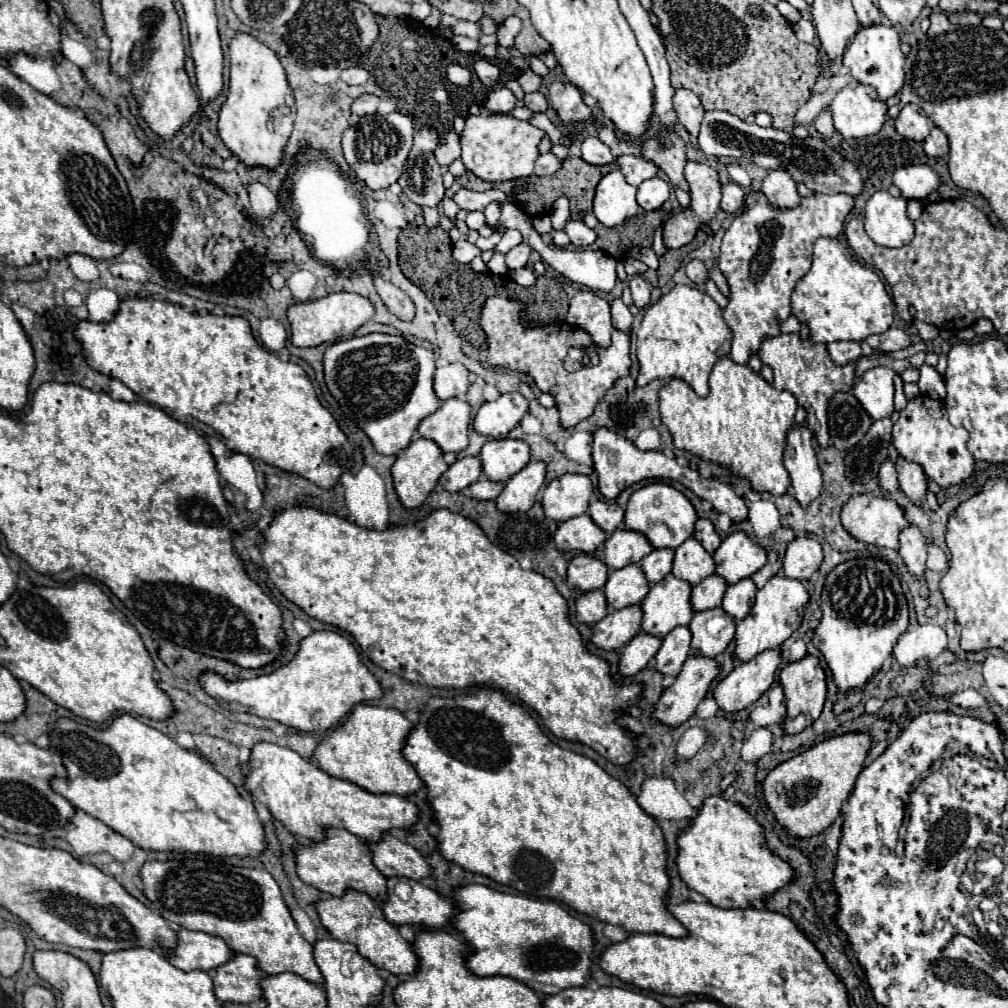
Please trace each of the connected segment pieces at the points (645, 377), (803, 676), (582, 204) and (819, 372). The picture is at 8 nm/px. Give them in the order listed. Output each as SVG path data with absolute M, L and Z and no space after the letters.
M676 285L670 293L662 295L656 305L646 307L646 315L638 329L638 361L640 373L636 379L638 387L654 379L670 381L682 379L688 383L696 395L708 395L708 377L714 363L720 357L730 353L730 329L722 317L722 309L718 303L698 289Z
M806 655L804 659L786 665L780 671L780 685L784 689L784 705L786 705L786 715L782 719L782 731L786 735L796 735L810 727L822 713L824 699L826 699L826 677L824 669L820 667L820 661L812 655Z
M572 157L572 159L564 159L562 167L560 167L554 175L550 175L550 177L530 175L530 177L526 177L526 179L504 181L504 183L496 183L496 185L494 185L494 183L490 183L490 181L478 179L474 173L466 171L466 173L464 173L462 177L458 177L456 181L458 181L464 189L470 189L470 191L486 191L486 189L490 189L490 187L498 187L498 189L502 189L504 193L514 195L514 201L518 203L518 207L520 207L528 217L532 217L532 219L534 219L534 217L542 217L544 213L550 213L552 203L554 203L560 195L564 195L564 197L570 199L570 219L582 221L584 215L592 211L592 199L594 199L594 191L596 191L598 181L600 181L606 173L610 173L610 171L614 171L614 169L618 169L616 163L612 163L612 165L602 165L602 167L594 167L594 165L586 163L586 161L582 161L580 157Z
M780 333L778 337L766 337L760 345L758 357L762 359L764 365L770 365L774 371L774 389L784 389L790 391L798 405L802 405L808 413L806 417L806 427L814 433L816 441L820 447L830 445L828 437L828 423L826 423L826 407L828 399L838 393L838 391L850 391L854 385L854 365L848 363L844 367L838 367L830 355L824 343L810 343L802 341L798 333Z

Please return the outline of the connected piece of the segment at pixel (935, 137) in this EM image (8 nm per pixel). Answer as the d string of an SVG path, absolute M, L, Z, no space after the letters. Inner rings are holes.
M934 127L930 135L924 139L924 151L930 157L946 157L948 155L948 137L942 129Z

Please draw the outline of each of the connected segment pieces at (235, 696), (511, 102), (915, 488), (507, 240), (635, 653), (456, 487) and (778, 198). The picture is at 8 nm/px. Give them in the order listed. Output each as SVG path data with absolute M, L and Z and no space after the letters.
M314 631L300 639L296 655L272 673L228 681L220 673L204 671L198 681L200 687L228 711L258 715L306 733L326 731L346 717L354 705L382 697L376 677L360 661L354 645L334 631Z
M494 87L494 89L488 93L486 107L492 109L492 111L504 113L504 111L514 109L514 105L516 105L516 97L514 97L512 91L506 89L506 87Z
M900 457L896 463L896 469L898 469L900 489L906 493L906 497L914 505L922 505L922 501L928 493L928 479L926 479L922 467L918 467L918 463L910 463Z
M508 229L508 231L502 235L500 243L494 247L494 251L498 251L498 253L508 253L510 249L514 249L514 247L520 245L520 243L522 243L522 233L518 233L518 231L514 231L514 229Z
M638 633L622 651L622 657L618 663L618 675L632 677L638 671L642 671L654 659L660 643L662 643L660 637L654 637L648 633Z
M464 457L452 463L446 473L440 477L440 485L446 491L462 491L470 487L482 475L482 463L478 457Z
M768 171L762 181L762 193L780 209L792 209L800 205L796 183L790 179L790 175L786 175L786 171Z

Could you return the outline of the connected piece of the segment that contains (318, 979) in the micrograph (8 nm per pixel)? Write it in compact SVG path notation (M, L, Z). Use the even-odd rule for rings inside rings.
M186 855L182 859L172 861L146 861L140 869L142 891L152 903L152 907L170 923L178 927L186 927L192 931L204 931L208 935L216 935L224 939L224 943L238 953L252 955L258 963L258 969L266 975L278 975L284 971L296 973L310 983L322 983L322 973L312 957L312 945L298 933L296 923L282 899L280 887L272 879L272 875L264 869L244 869L234 867L230 863L220 861L220 857L200 857Z

